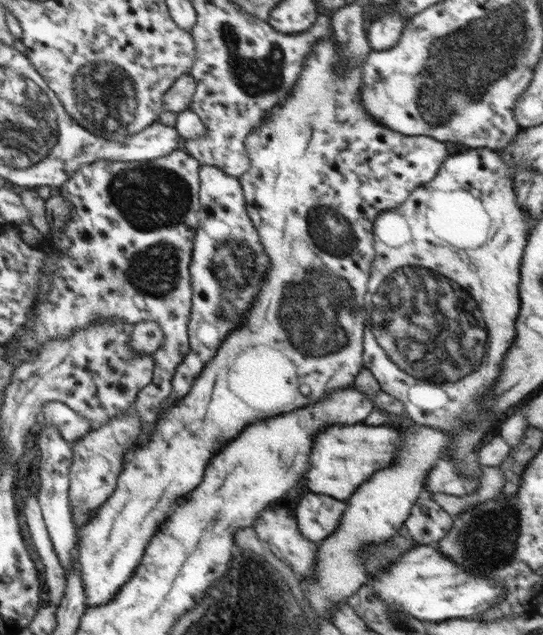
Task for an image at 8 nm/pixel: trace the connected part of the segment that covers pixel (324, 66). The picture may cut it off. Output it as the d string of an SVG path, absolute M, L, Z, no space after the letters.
M335 35L322 37L317 41L313 52L304 62L303 70L298 81L290 90L288 97L280 101L278 106L274 106L266 116L262 116L264 122L252 130L252 134L246 138L246 149L250 169L238 177L243 189L246 211L249 218L257 229L258 236L264 252L269 257L269 266L263 282L260 282L258 293L255 295L251 307L247 309L247 316L243 319L243 324L234 328L224 338L220 344L216 355L204 366L198 379L192 384L190 391L180 398L175 404L168 408L163 416L157 420L155 431L151 433L146 444L142 444L137 450L131 451L129 457L125 459L125 468L117 479L117 489L114 493L97 509L97 512L89 519L87 525L83 525L78 530L78 554L76 559L82 573L82 587L84 587L84 601L87 609L96 609L102 605L108 605L116 599L116 594L133 578L136 567L140 565L140 560L146 551L149 541L155 535L159 525L167 519L168 514L173 510L177 501L187 496L193 489L202 483L205 469L215 453L224 448L234 437L240 435L242 430L251 423L260 419L274 417L281 413L296 411L308 403L320 401L329 391L348 388L355 383L357 373L363 368L363 336L366 331L371 330L369 313L371 305L364 303L364 295L367 292L366 285L370 277L370 267L375 256L373 247L372 228L374 220L380 212L398 207L412 193L412 190L419 185L427 184L440 170L440 165L449 157L446 153L445 142L436 141L427 136L406 136L396 131L382 126L380 122L364 108L362 98L363 78L361 65L349 67L341 61L341 51Z

